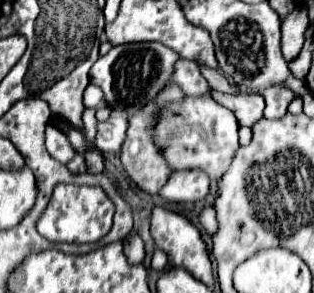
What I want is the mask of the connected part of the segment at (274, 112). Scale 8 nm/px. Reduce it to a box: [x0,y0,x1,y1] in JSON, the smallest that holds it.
[263,86,295,118]

